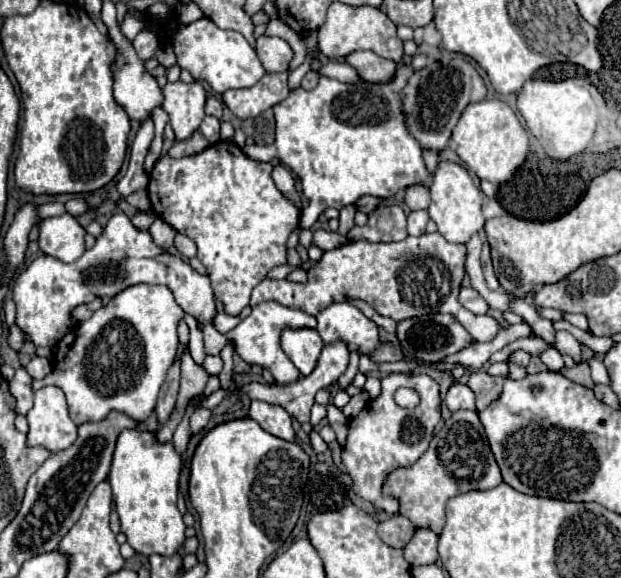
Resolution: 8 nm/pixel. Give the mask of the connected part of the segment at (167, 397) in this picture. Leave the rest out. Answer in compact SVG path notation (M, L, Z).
M174 360L174 364L170 366L168 374L166 374L166 380L162 384L162 390L160 390L160 396L158 396L158 422L164 424L172 410L174 410L174 404L176 404L176 396L178 396L178 388L180 388L180 360Z

